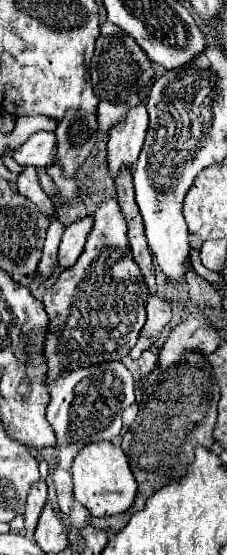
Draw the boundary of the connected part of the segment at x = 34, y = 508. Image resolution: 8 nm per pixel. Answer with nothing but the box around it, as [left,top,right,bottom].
[24,482,46,534]

